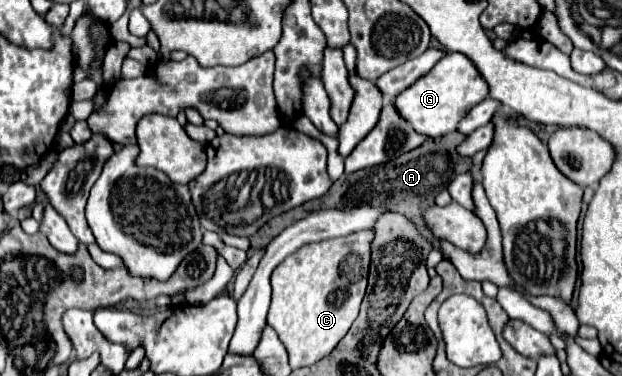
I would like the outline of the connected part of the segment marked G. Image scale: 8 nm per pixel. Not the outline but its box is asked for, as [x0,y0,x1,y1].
[393,52,487,138]

